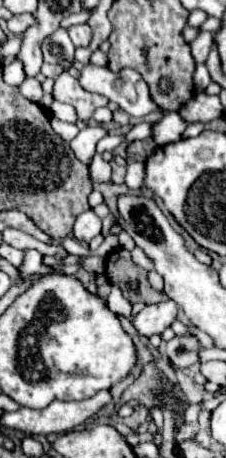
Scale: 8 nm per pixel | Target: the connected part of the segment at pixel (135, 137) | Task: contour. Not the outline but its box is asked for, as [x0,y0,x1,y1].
[125,123,155,141]

